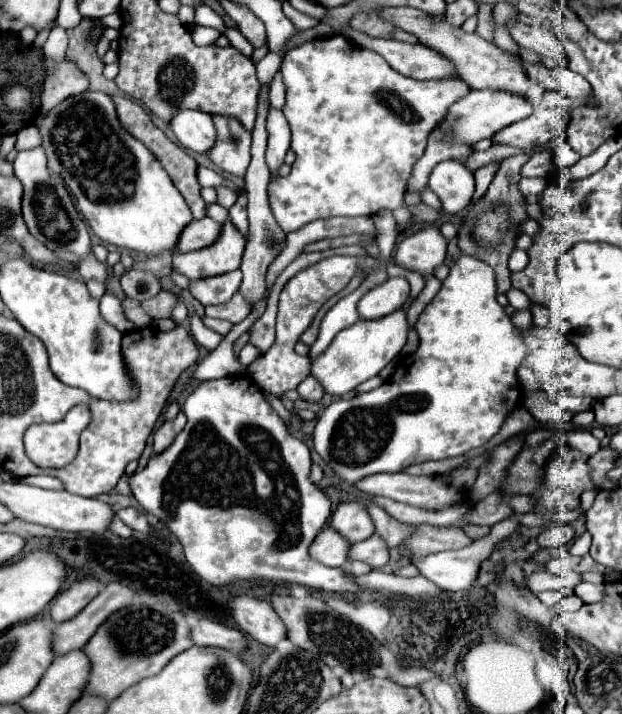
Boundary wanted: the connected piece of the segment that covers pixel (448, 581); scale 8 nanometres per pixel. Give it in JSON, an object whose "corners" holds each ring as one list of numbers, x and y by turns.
{"corners":[[505,519,505,521,497,523,497,525,493,525,491,533,489,533,487,537,479,539,479,541,473,541,471,545,467,545,467,547,463,547,463,549,455,549,455,551,429,553,429,555,425,555,425,557,421,557,421,559,415,559,413,565,419,569,419,573,421,573,425,579,433,581,437,587,441,587,441,589,445,589,445,591,463,591,463,589,469,589,469,587,475,583,475,579,477,579,477,569,479,569,479,565,491,555,493,547,495,547,499,541,503,541,505,537,509,537,509,535,517,529,517,525,519,525,519,523,515,523,513,519]]}

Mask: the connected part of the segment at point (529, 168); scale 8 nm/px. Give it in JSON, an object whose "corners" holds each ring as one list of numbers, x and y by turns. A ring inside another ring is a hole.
{"corners":[[551,151,534,153,529,161,521,168,522,177,547,177,553,169]]}

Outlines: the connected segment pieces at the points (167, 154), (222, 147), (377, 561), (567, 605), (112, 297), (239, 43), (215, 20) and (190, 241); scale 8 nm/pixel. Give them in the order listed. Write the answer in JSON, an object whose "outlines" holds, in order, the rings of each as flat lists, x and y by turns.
{"outlines":[[[113,95,111,99,115,103,115,109,117,109,117,117,119,117,121,127,125,131,129,131,135,139,139,139,159,159,159,163,163,165,163,169,169,173,173,185,185,197,185,201,187,201,191,213,195,215,195,219,203,219,205,205,203,205,203,197,201,197,201,185,197,181,197,161,183,147,179,147,177,143,173,143,159,127,155,127,155,123,151,121,151,117,145,113,145,109,139,103,135,103,135,101,127,99,127,97,121,97,121,95]],[[213,115,213,123,217,129,217,139,207,153,209,159,225,173,245,175,251,161,251,133,233,117]],[[371,535,365,541,359,541,355,545,351,545,351,553,349,553,349,561,359,559,369,563,373,569,381,569,387,565,389,561,389,547,383,541,383,537]],[[571,595,571,597,565,597,557,603,555,611,557,613,563,613,563,611,579,611,583,607,583,601,577,597,577,595]],[[105,291,105,295,101,297,101,315,103,315,105,321,115,325,119,331,133,329,133,323,127,321,125,315,123,315,123,309,121,309,121,303,119,303,117,295,111,293,111,291]],[[227,27,224,35,230,41,230,44,243,53,245,56,252,59,254,52,254,47,249,43,249,41,241,34,237,29]],[[197,5,195,7,195,25,203,25,203,27,213,27,217,31,225,29,223,19,207,5]],[[205,217,203,221,191,221,191,225,183,229,183,237,179,237,179,251,199,251,213,245,219,239,221,229,223,225,211,217]]]}

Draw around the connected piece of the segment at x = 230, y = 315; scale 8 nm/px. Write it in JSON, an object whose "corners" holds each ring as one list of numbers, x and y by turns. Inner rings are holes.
{"corners":[[235,293,235,297,223,305,213,305,213,307,207,307,205,309,205,315,207,317,215,317,215,319,227,319,231,321,233,325,235,323,241,323,247,315,251,313,249,305,243,301,243,295,241,293]]}

